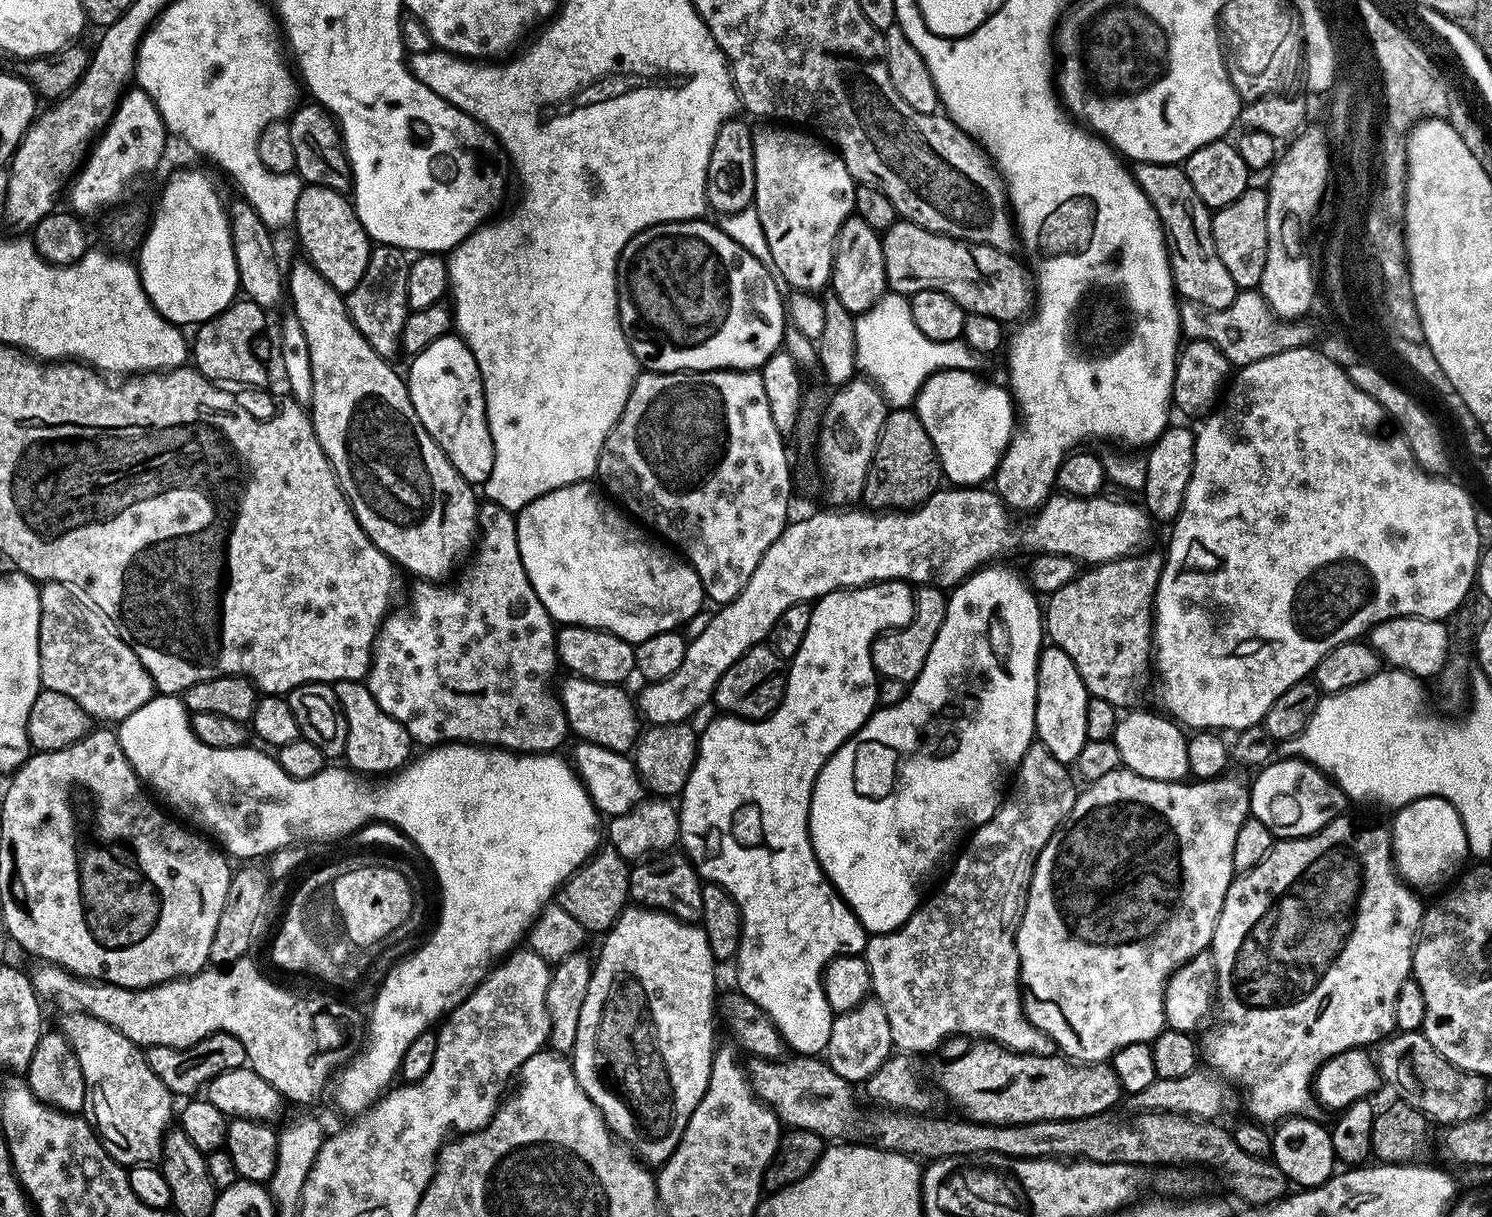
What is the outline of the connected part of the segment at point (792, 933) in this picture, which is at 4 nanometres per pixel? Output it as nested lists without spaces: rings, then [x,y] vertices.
[[[889,580],[883,584],[867,584],[864,588],[841,588],[839,592],[831,592],[820,597],[812,604],[810,614],[810,630],[806,630],[806,638],[802,638],[802,646],[798,646],[796,655],[791,657],[788,664],[788,685],[784,691],[784,701],[774,709],[772,715],[765,716],[763,720],[746,720],[731,714],[717,715],[717,720],[712,720],[705,726],[704,732],[699,733],[696,761],[690,770],[690,778],[686,782],[684,791],[678,797],[678,811],[680,813],[680,838],[679,847],[683,855],[696,868],[701,881],[717,884],[726,889],[730,898],[738,902],[738,910],[742,914],[742,938],[740,948],[736,951],[734,965],[736,964],[736,980],[740,983],[739,995],[750,998],[774,1022],[774,1026],[780,1031],[780,1037],[785,1045],[792,1048],[793,1053],[804,1058],[816,1058],[827,1049],[830,1042],[830,1030],[834,1013],[830,1002],[824,993],[823,974],[825,968],[835,956],[858,956],[864,951],[868,943],[869,933],[860,925],[860,919],[855,916],[847,902],[841,898],[836,887],[828,881],[823,870],[820,869],[818,858],[812,849],[812,839],[808,829],[808,815],[812,805],[812,791],[816,785],[818,774],[822,766],[829,760],[845,742],[852,739],[868,721],[868,717],[878,707],[877,689],[878,673],[872,664],[872,644],[876,637],[885,630],[905,628],[914,618],[916,601],[914,599],[913,585],[902,580]]]

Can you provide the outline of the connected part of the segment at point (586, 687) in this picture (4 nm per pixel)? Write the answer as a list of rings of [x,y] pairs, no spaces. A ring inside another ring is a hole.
[[[569,675],[558,684],[560,705],[568,719],[568,727],[573,737],[581,741],[597,744],[606,750],[625,754],[631,753],[642,735],[642,717],[637,705],[618,684],[603,684],[587,680],[581,676]],[[561,683],[561,684],[560,684]]]

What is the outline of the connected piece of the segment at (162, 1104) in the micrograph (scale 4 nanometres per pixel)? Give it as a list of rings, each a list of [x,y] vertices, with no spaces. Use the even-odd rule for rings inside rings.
[[[68,1010],[63,1015],[58,1031],[68,1039],[78,1058],[78,1066],[82,1066],[82,1078],[88,1091],[86,1112],[110,1158],[125,1166],[155,1165],[164,1155],[164,1138],[170,1128],[168,1123],[174,1120],[173,1092],[165,1086],[162,1078],[158,1078],[158,1074],[154,1074],[154,1070],[150,1070],[141,1045],[130,1042],[126,1034],[114,1030],[114,1026],[106,1026],[106,1022],[85,1012]]]

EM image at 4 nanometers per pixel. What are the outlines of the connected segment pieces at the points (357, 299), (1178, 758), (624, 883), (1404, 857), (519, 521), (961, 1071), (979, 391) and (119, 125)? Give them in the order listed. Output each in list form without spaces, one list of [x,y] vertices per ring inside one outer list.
[[[376,244],[373,247],[362,282],[346,294],[348,313],[354,326],[370,342],[370,346],[379,356],[392,358],[401,351],[400,335],[409,314],[406,278],[410,260],[404,249],[389,244]]]
[[[1130,710],[1127,712],[1130,712],[1127,714],[1126,718],[1121,717],[1115,726],[1115,734],[1113,736],[1113,744],[1115,748],[1119,752],[1121,765],[1123,767],[1128,768],[1131,772],[1134,772],[1138,774],[1140,777],[1144,778],[1153,778],[1154,781],[1174,781],[1174,782],[1180,782],[1183,781],[1188,775],[1189,775],[1189,759],[1187,757],[1187,749],[1186,746],[1188,745],[1188,739],[1187,735],[1185,734],[1185,731],[1183,730],[1183,727],[1179,724],[1177,724],[1174,720],[1170,719],[1167,715],[1158,713],[1154,714],[1152,712],[1132,712],[1136,710]]]
[[[611,846],[601,847],[585,862],[556,893],[554,902],[571,914],[574,922],[582,922],[585,933],[607,933],[616,924],[616,919],[629,907],[630,864]]]
[[[1423,796],[1404,805],[1393,816],[1396,817],[1390,820],[1392,863],[1400,879],[1417,894],[1436,894],[1451,885],[1465,867],[1464,859],[1470,856],[1466,830],[1458,810],[1446,798]]]
[[[581,482],[562,486],[558,490],[550,490],[538,498],[534,498],[534,502],[527,504],[522,511],[515,513],[518,550],[522,554],[522,566],[526,566],[530,586],[534,586],[534,594],[538,594],[542,606],[546,606],[546,610],[557,625],[577,624],[583,628],[600,628],[604,632],[612,632],[618,638],[627,640],[633,646],[641,644],[646,638],[654,638],[654,634],[677,631],[705,607],[704,587],[698,574],[692,569],[691,564],[680,555],[679,551],[673,550],[667,543],[661,542],[659,539],[653,538],[639,523],[629,519],[599,487],[596,489],[591,488],[592,486],[591,483]]]
[[[976,1042],[972,1049],[965,1056],[960,1056],[957,1060],[952,1060],[944,1068],[944,1092],[961,1108],[963,1115],[969,1120],[975,1120],[978,1124],[1033,1124],[1039,1120],[1081,1120],[1083,1116],[1103,1116],[1111,1113],[1112,1108],[1122,1097],[1122,1089],[1118,1074],[1115,1073],[1113,1065],[1105,1062],[1091,1066],[1081,1066],[1063,1055],[1053,1054],[1050,1056],[1036,1056],[1033,1052],[1012,1052],[1008,1048],[1003,1048],[1001,1044],[995,1042]]]
[[[972,370],[936,372],[920,388],[914,411],[934,442],[940,466],[956,486],[980,486],[993,479],[1018,424],[1012,393],[990,381],[980,381]]]
[[[129,87],[120,97],[111,120],[95,137],[86,159],[71,177],[66,188],[67,207],[77,216],[89,218],[98,215],[103,208],[118,203],[139,176],[148,176],[159,166],[164,156],[164,136],[164,119],[160,117],[156,101],[150,99],[140,87]]]

